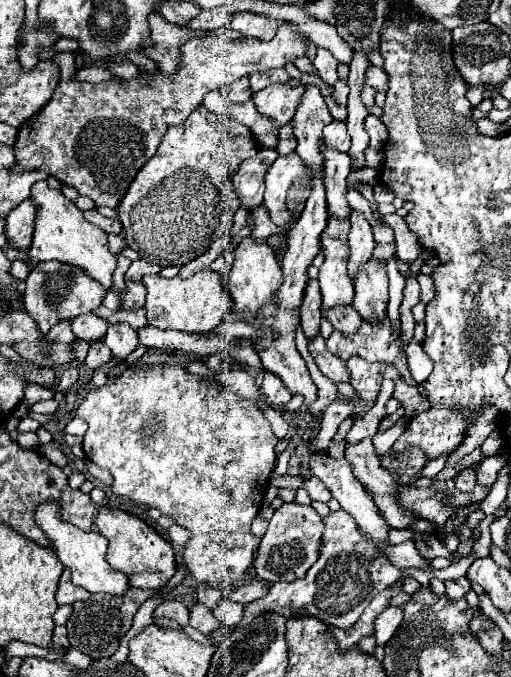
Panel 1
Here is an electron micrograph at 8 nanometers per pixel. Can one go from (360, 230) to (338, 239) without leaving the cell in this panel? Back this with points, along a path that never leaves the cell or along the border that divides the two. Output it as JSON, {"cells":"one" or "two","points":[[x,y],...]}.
{"cells":"two","points":[[349,218],[349,223],[351,224],[350,231],[348,234],[348,246],[350,249],[350,255],[347,263],[347,271],[348,276],[353,281]]}

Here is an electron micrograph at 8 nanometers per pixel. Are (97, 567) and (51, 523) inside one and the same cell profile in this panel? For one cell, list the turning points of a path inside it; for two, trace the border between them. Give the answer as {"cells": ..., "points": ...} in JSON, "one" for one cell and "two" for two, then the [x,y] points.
{"cells":"one","points":[[74,545]]}

